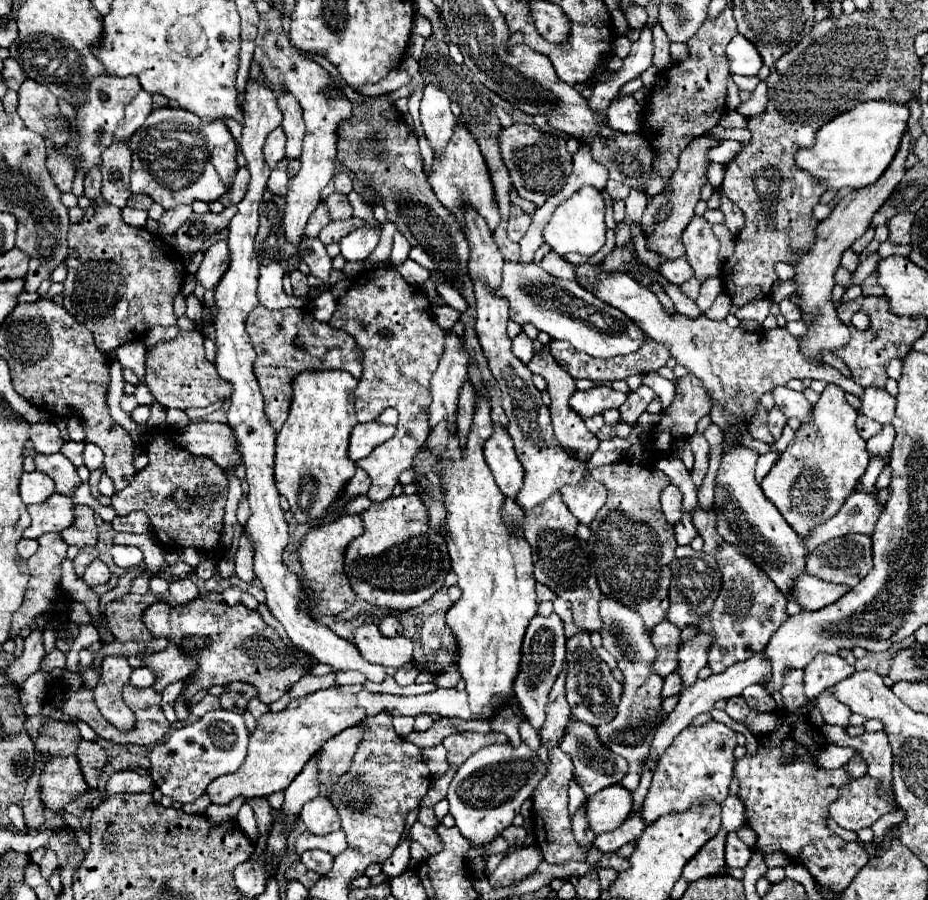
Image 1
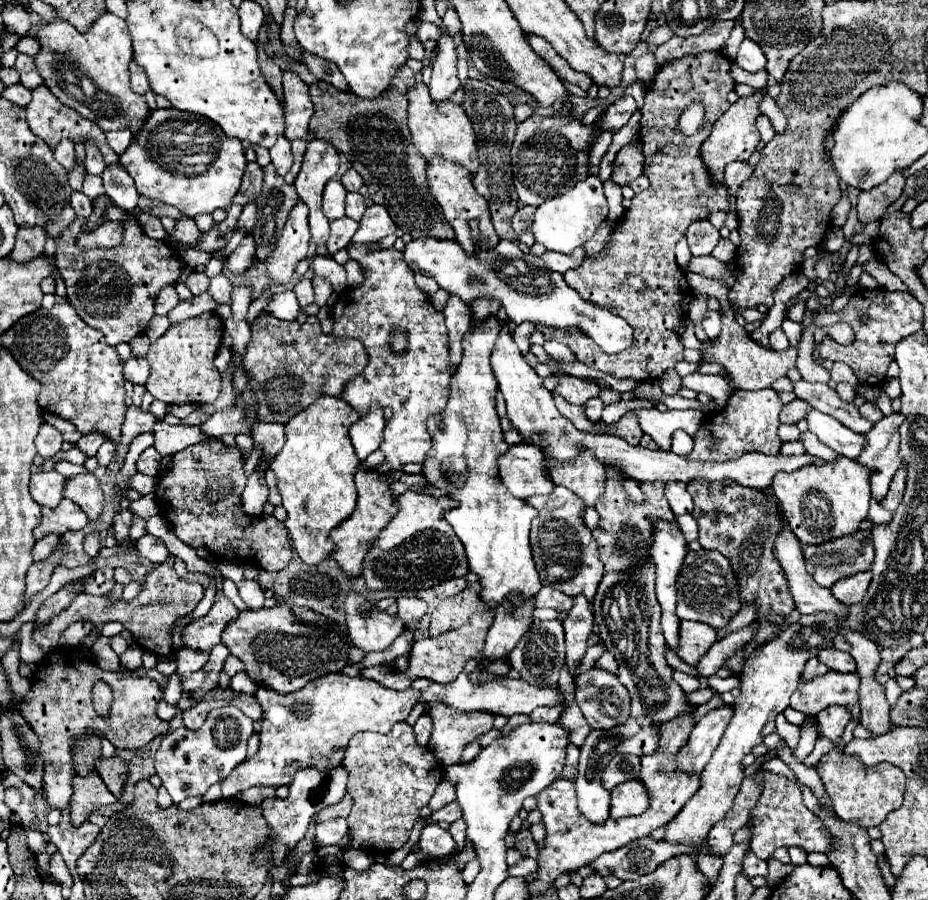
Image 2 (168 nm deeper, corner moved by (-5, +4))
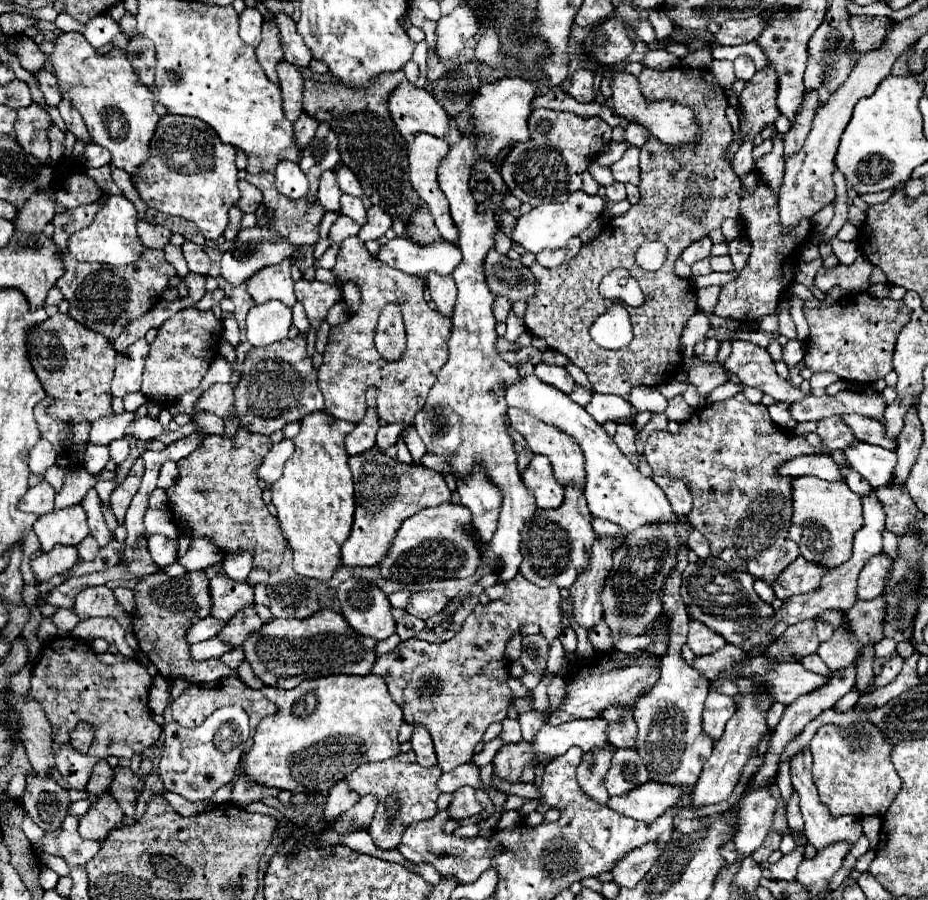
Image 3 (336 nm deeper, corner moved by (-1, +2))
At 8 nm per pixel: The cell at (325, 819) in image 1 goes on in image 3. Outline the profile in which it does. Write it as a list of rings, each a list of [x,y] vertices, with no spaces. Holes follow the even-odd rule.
[[[336,783],[332,789],[330,789],[330,795],[328,795],[328,803],[324,807],[324,817],[326,819],[332,819],[344,811],[348,811],[350,807],[354,807],[356,803],[360,801],[360,795],[356,791],[352,791],[348,787],[348,783]]]

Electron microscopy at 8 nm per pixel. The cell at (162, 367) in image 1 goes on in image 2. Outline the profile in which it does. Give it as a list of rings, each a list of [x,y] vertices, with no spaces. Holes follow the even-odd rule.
[[[202,313],[182,325],[170,325],[170,329],[150,345],[146,359],[150,363],[150,377],[146,389],[154,399],[168,405],[182,403],[212,403],[222,391],[222,375],[214,365],[214,357],[220,347],[222,321],[216,313]]]

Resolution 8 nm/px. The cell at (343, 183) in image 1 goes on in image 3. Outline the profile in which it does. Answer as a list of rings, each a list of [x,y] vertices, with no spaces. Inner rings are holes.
[[[342,165],[336,173],[338,173],[338,185],[340,185],[342,193],[348,193],[352,197],[362,197],[362,187],[360,187],[356,175],[348,167]]]

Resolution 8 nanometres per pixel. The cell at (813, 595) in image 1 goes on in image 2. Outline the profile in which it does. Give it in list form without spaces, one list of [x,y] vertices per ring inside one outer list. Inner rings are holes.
[[[870,571],[856,573],[854,577],[846,577],[846,579],[836,581],[830,587],[830,593],[844,605],[858,603],[858,601],[862,601],[862,597],[864,597],[864,593],[866,593],[866,589],[870,585],[870,579],[872,579]]]

